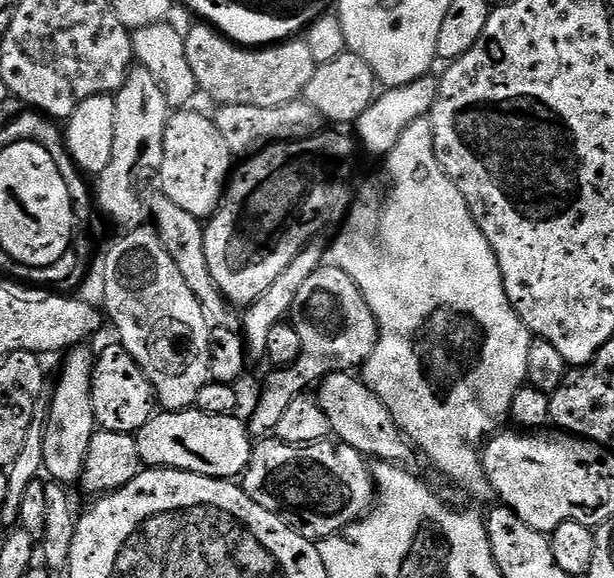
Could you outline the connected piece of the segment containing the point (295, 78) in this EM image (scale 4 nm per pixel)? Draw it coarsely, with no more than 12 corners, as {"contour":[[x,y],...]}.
{"contour":[[199,23],[184,36],[216,106],[296,100],[317,64],[306,39],[237,45]]}

